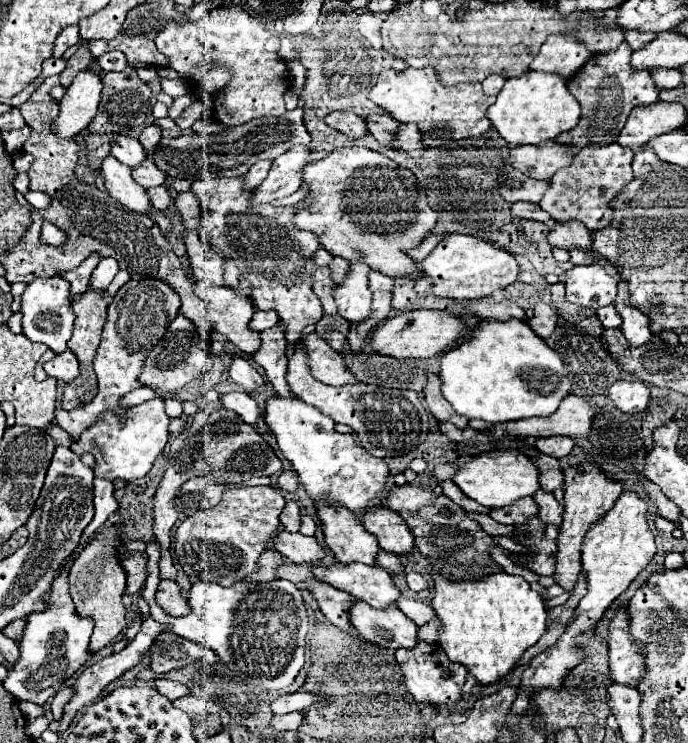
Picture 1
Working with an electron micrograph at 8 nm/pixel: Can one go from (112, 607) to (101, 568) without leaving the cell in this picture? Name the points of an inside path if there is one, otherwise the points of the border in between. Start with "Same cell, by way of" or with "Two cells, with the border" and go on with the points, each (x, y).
Same cell, by way of (109, 587)

